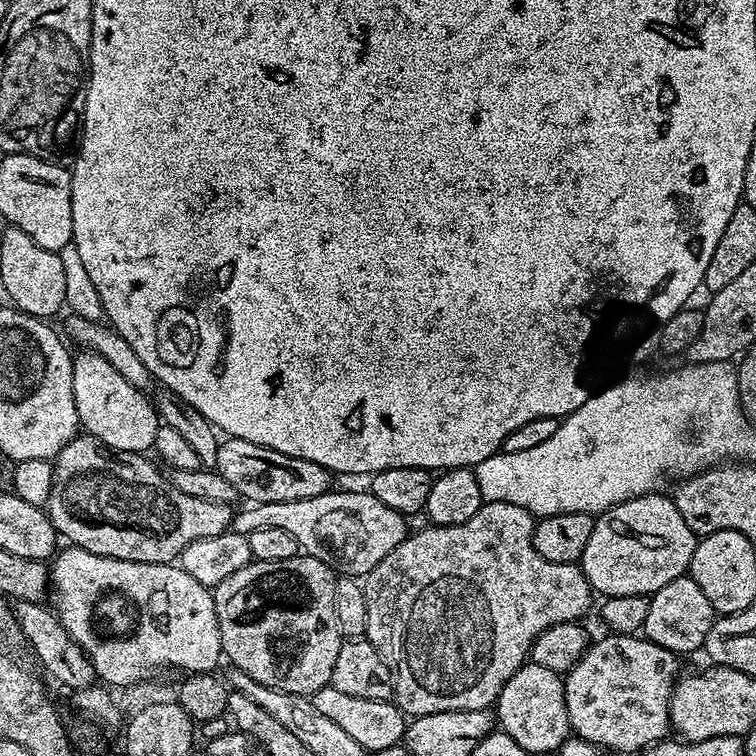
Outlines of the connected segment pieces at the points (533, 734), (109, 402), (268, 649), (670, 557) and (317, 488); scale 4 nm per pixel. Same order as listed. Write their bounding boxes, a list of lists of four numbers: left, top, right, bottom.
[[494,662,570,754],[72,350,162,453],[211,555,342,696],[578,495,698,598],[214,438,333,504]]

